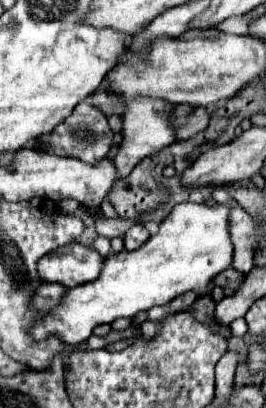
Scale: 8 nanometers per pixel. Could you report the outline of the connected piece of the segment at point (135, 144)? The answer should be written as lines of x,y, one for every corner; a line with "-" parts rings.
136,98
136,100
128,100
126,102
126,112
122,118
124,124
124,142
114,158
114,166
116,166
116,178
122,180
130,174
130,170
146,156
150,156
156,150
162,150
166,146
170,146
176,138
174,138
174,128
170,126
170,118
166,118
166,108
168,104
162,100
150,100
150,98

